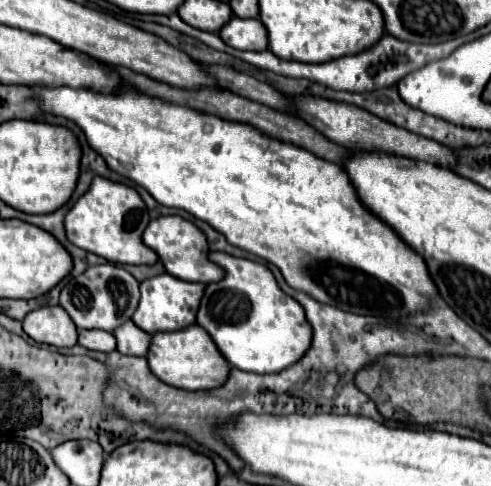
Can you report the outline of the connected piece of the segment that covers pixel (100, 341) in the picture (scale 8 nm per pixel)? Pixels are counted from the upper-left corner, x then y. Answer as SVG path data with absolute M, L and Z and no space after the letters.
M78 330L78 344L88 348L88 350L98 350L98 352L112 352L116 348L112 332L104 330Z

